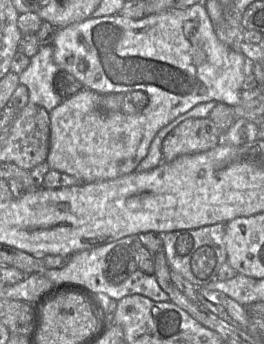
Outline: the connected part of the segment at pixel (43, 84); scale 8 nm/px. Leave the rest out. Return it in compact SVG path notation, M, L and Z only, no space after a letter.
M40 46L38 52L30 58L28 67L19 74L20 84L29 91L28 104L42 106L50 113L62 103L63 98L53 85L59 70L53 60L53 46Z

